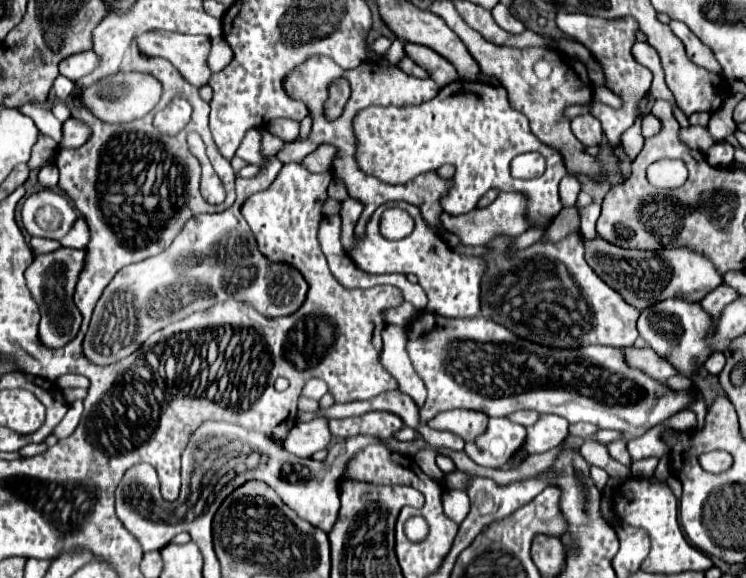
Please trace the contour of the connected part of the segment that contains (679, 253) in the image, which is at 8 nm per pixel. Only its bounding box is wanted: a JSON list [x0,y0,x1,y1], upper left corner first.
[585,238,723,310]

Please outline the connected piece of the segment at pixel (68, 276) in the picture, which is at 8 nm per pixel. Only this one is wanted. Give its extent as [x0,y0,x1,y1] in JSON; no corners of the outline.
[25,248,85,348]

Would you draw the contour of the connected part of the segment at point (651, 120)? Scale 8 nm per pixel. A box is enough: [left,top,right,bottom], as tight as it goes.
[642,115,661,138]

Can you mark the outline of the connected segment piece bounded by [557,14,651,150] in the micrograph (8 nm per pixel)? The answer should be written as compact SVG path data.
M563 14L563 16L557 16L557 26L561 32L565 32L567 36L575 38L585 48L591 50L591 54L603 68L605 88L609 88L613 94L617 94L623 102L621 108L611 108L599 100L587 102L589 114L593 114L597 120L601 120L603 132L609 140L609 146L611 146L611 150L615 150L621 144L623 132L629 126L633 126L633 122L639 114L639 102L649 92L649 86L651 86L651 70L647 70L645 66L635 62L635 58L631 54L631 46L635 44L635 34L639 32L639 24L631 16L621 18L621 20L603 20L603 18L585 16L585 14Z

